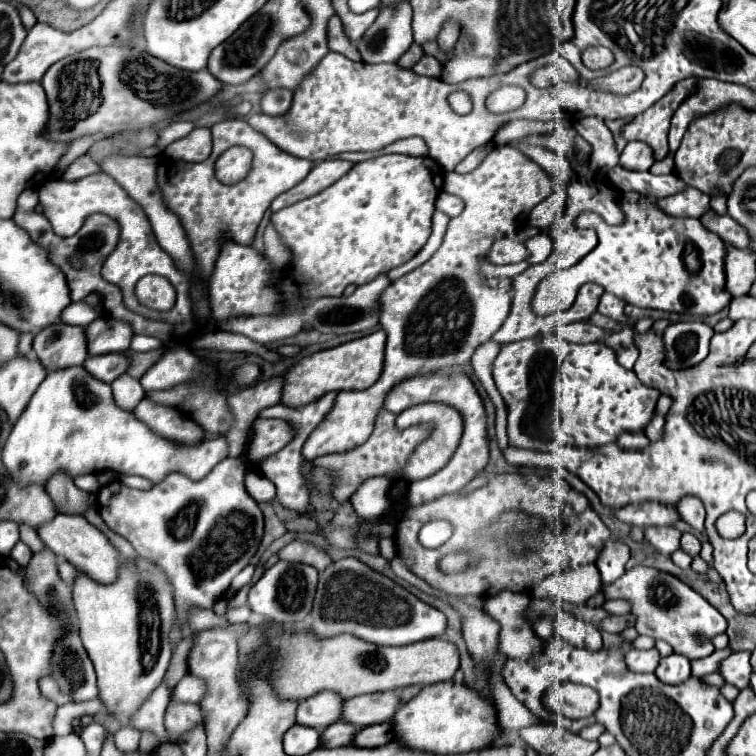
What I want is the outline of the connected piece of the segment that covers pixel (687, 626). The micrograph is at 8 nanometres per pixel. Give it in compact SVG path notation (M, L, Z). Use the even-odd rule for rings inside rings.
M634 567L626 571L610 587L602 587L606 599L626 599L632 603L632 613L638 615L636 631L640 635L650 635L654 639L664 639L674 647L674 653L692 659L702 659L714 653L712 637L726 631L726 619L692 587L682 583L678 577L666 573L662 575L654 567ZM664 579L664 581L662 581ZM702 637L702 641L700 641Z

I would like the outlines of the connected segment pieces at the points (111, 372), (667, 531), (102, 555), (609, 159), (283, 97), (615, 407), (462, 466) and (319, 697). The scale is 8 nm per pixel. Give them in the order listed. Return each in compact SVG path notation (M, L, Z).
M106 353L106 355L88 357L84 361L84 367L96 379L104 383L112 383L116 377L126 373L126 369L130 367L130 359L124 353Z
M648 527L644 533L646 541L664 555L672 555L680 549L682 533L676 527Z
M58 513L52 521L46 521L44 525L40 525L40 529L36 529L36 533L38 533L38 537L42 539L42 543L48 549L52 549L58 557L64 557L66 561L70 561L76 569L80 569L82 573L86 573L94 581L98 581L98 583L112 583L116 579L118 567L120 567L120 559L118 559L120 553L84 517Z
M586 117L576 125L576 131L592 145L590 169L596 173L608 173L618 163L618 151L610 129L600 117Z
M276 89L276 91L266 91L262 101L262 111L266 115L276 115L276 117L282 117L288 113L290 105L292 105L292 93L286 91L286 89Z
M556 335L502 345L492 373L508 409L510 447L532 447L530 403L534 397L538 403L540 391L556 391L556 413L562 425L558 441L572 447L598 447L614 443L624 431L644 431L660 397L656 389L644 387L634 371L624 369L608 345L578 345Z
M454 371L450 375L434 373L434 375L412 377L408 381L402 381L400 385L396 385L388 393L384 407L398 415L404 409L408 409L412 405L420 405L420 403L444 403L444 405L452 405L462 415L464 433L462 433L458 449L454 451L452 459L448 461L448 465L444 469L440 469L432 477L426 477L426 479L422 479L418 483L410 483L408 485L408 491L406 491L406 503L408 505L422 505L422 503L440 499L440 495L450 495L450 493L460 491L488 463L488 437L486 437L486 413L484 413L484 405L482 405L482 399L480 399L478 391L472 385L472 381L462 371Z
M320 691L300 701L296 723L324 731L328 725L342 719L342 705L344 705L344 699L338 693Z

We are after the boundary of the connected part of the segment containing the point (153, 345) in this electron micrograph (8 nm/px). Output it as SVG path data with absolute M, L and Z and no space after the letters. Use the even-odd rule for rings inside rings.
M134 335L132 337L132 351L152 351L162 347L162 341L148 335Z

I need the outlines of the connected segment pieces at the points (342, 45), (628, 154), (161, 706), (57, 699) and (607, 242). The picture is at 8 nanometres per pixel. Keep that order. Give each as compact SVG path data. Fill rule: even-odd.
M334 15L334 17L330 19L330 23L328 23L328 45L330 45L332 51L342 53L342 55L346 55L348 59L360 61L360 53L358 53L356 45L352 45L350 39L346 37L344 27L342 27L342 21L340 21L338 15Z
M628 141L620 155L620 165L630 171L648 171L654 163L654 151L642 141Z
M162 683L154 693L152 699L146 699L144 705L128 719L128 725L144 731L144 729L152 729L162 743L168 743L168 737L164 735L164 711L168 705L168 687Z
M45 676L40 679L39 687L41 693L52 699L57 705L63 705L73 701L73 697L70 694L63 694L56 685L55 680L51 676Z
M624 195L618 199L618 205L624 213L624 223L620 225L606 225L602 223L598 231L598 245L592 253L588 253L580 263L570 269L562 269L550 273L540 281L536 293L532 297L532 311L536 315L550 315L558 311L566 311L572 307L576 293L586 283L598 283L608 293L624 299L630 305L644 307L644 309L660 309L668 313L690 313L694 317L706 317L722 311L730 305L732 295L724 289L724 241L704 229L698 219L676 219L668 217L658 207L656 197L640 195L636 201L628 201Z

